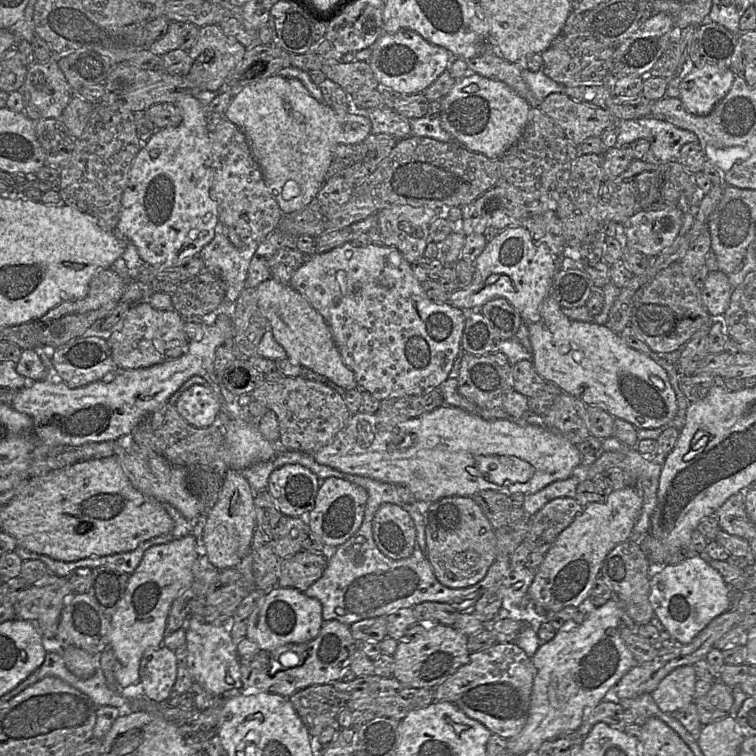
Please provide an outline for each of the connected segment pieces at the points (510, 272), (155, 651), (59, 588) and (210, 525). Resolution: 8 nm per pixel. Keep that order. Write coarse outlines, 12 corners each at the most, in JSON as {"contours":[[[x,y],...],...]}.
{"contours":[[[506,228],[448,303],[504,298],[538,322],[558,261],[526,228]],[[164,645],[148,648],[140,661],[144,695],[165,702],[178,664]],[[46,576],[19,595],[16,617],[55,638],[72,594],[67,577]],[[228,469],[200,541],[219,570],[250,553],[255,494]]]}

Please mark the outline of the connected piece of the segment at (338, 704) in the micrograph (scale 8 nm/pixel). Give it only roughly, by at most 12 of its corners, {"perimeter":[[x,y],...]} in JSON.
{"perimeter":[[394,677],[309,686],[288,699],[312,738],[343,710],[401,721],[434,689]]}

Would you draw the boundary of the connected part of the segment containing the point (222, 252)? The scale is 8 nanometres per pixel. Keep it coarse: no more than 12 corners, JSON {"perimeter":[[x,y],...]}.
{"perimeter":[[219,231],[199,256],[206,271],[226,284],[217,310],[200,316],[213,325],[230,317],[246,288],[249,264],[259,243],[237,249]]}

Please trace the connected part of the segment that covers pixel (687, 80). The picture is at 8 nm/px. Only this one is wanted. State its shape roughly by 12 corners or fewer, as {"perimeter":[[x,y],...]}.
{"perimeter":[[693,66],[679,98],[706,116],[726,96],[734,73],[726,66]]}

